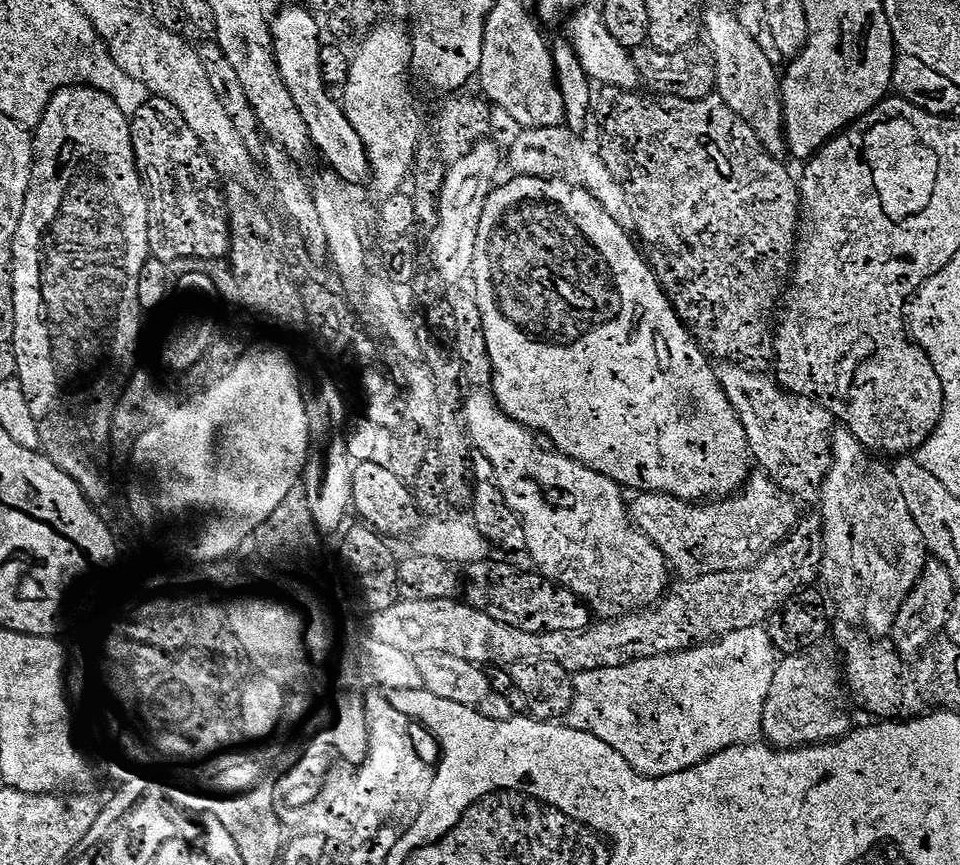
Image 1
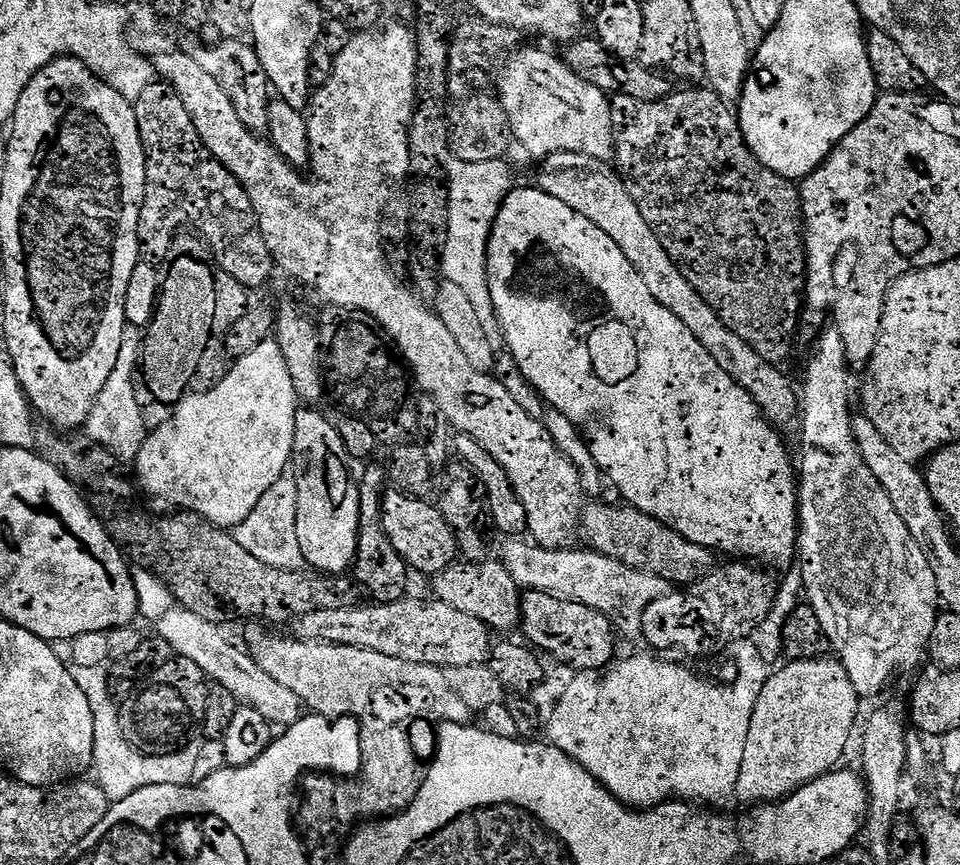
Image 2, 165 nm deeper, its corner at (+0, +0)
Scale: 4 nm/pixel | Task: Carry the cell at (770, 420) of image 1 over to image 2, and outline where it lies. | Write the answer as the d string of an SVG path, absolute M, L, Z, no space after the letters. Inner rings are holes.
M578 153L552 154L545 159L543 166L536 180L537 185L552 198L565 203L584 218L589 218L590 222L594 222L603 233L618 243L627 260L638 270L654 300L666 306L666 310L670 310L670 314L674 314L678 322L682 322L682 326L686 326L686 330L690 330L690 334L694 334L694 338L706 346L706 354L710 354L710 358L714 358L714 362L718 362L718 366L722 366L722 370L726 370L726 374L730 374L738 386L748 391L769 424L781 426L792 419L795 421L798 416L797 389L796 392L792 389L791 382L780 373L781 369L777 365L766 362L766 358L750 350L750 346L746 346L738 334L720 327L716 311L704 301L698 290L694 290L694 286L690 286L690 282L686 282L670 254L666 254L657 236L650 230L649 223L642 217L637 203L630 198L619 173L607 161Z

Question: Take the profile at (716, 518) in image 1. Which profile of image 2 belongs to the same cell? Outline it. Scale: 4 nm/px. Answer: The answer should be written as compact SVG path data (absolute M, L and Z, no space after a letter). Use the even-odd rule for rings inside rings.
M600 502L585 503L584 513L580 515L579 531L588 539L586 544L592 551L616 559L636 571L658 575L673 586L692 586L713 571L716 558L708 548L682 538L676 531L634 507L611 508L608 504L596 503Z

